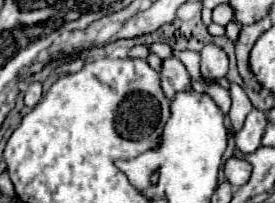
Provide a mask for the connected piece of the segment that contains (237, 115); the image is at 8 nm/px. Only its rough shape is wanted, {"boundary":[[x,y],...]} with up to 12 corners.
{"boundary":[[238,84],[230,86],[232,128],[242,128],[242,120],[252,110],[252,102]]}

